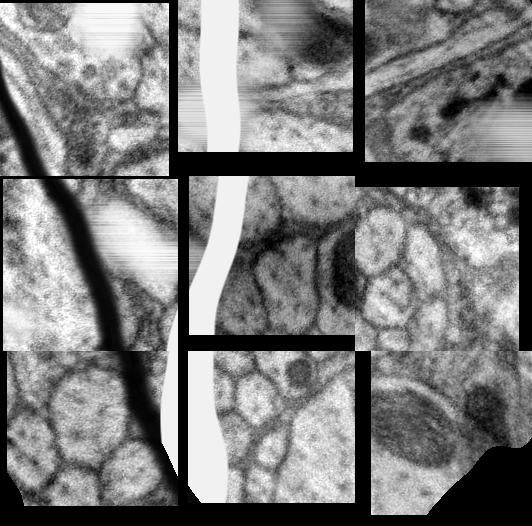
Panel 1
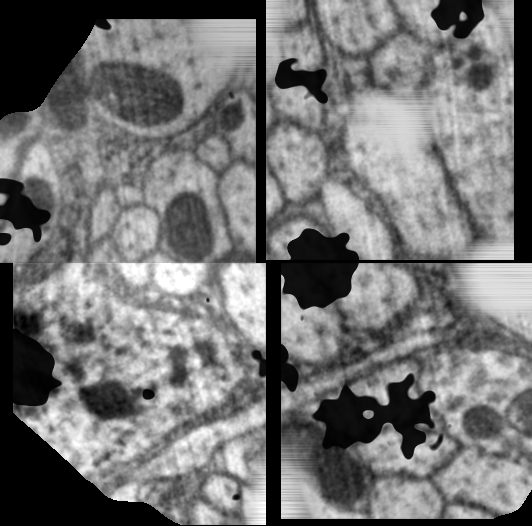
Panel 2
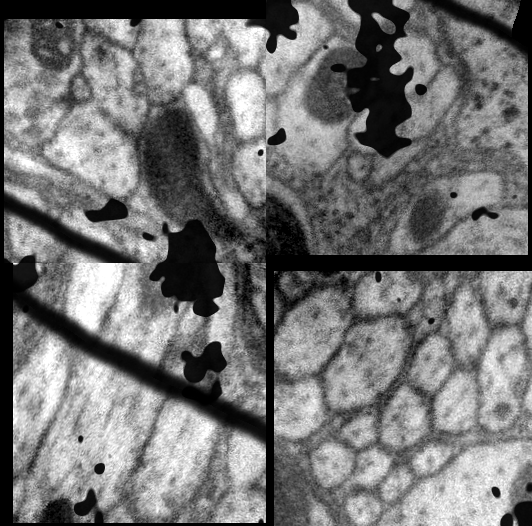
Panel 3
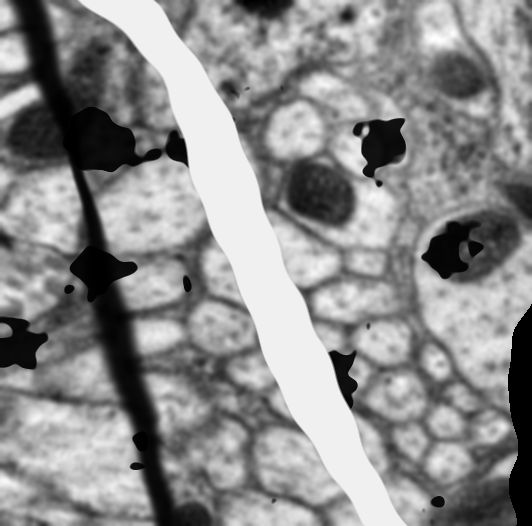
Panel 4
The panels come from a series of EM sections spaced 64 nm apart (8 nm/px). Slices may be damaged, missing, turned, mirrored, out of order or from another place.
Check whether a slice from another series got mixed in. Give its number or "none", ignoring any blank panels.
none

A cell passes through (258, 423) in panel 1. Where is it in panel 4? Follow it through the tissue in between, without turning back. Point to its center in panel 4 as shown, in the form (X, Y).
(387, 342)

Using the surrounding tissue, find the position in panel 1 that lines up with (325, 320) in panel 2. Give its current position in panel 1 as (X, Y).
(256, 138)

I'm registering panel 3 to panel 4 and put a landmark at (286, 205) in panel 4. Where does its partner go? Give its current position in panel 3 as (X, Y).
(334, 44)

